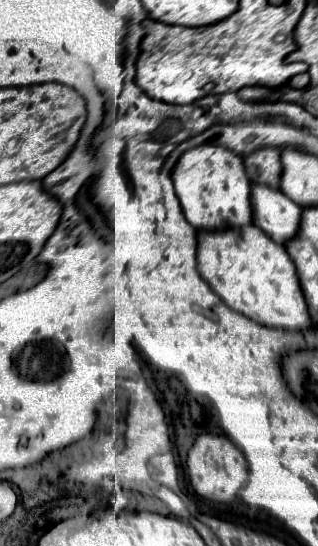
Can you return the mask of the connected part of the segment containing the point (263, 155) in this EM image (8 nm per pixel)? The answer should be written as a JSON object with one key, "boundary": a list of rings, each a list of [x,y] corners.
{"boundary":[[[261,148],[245,158],[245,168],[251,182],[269,184],[271,188],[279,190],[281,178],[281,154],[275,148]]]}

